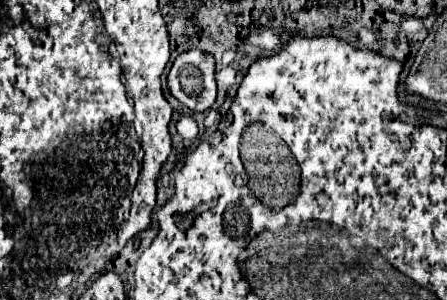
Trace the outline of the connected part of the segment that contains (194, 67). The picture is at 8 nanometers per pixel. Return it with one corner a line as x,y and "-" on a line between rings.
200,49
182,51
176,57
176,61
172,63
172,69
168,73
168,89
182,105
186,105
192,111
210,109
216,101
216,79
214,79
212,57
204,57
204,53

